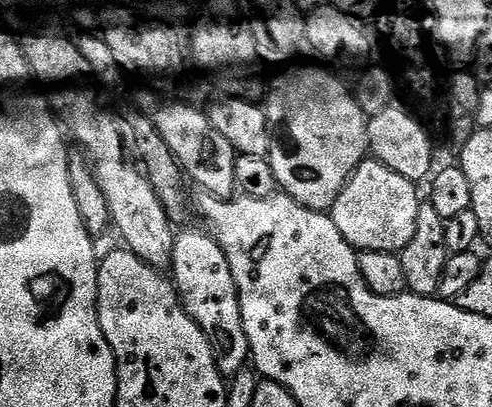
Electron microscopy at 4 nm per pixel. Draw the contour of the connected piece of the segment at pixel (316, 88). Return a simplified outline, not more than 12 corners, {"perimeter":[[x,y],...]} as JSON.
{"perimeter":[[328,70],[265,100],[280,190],[330,210],[368,117]]}

